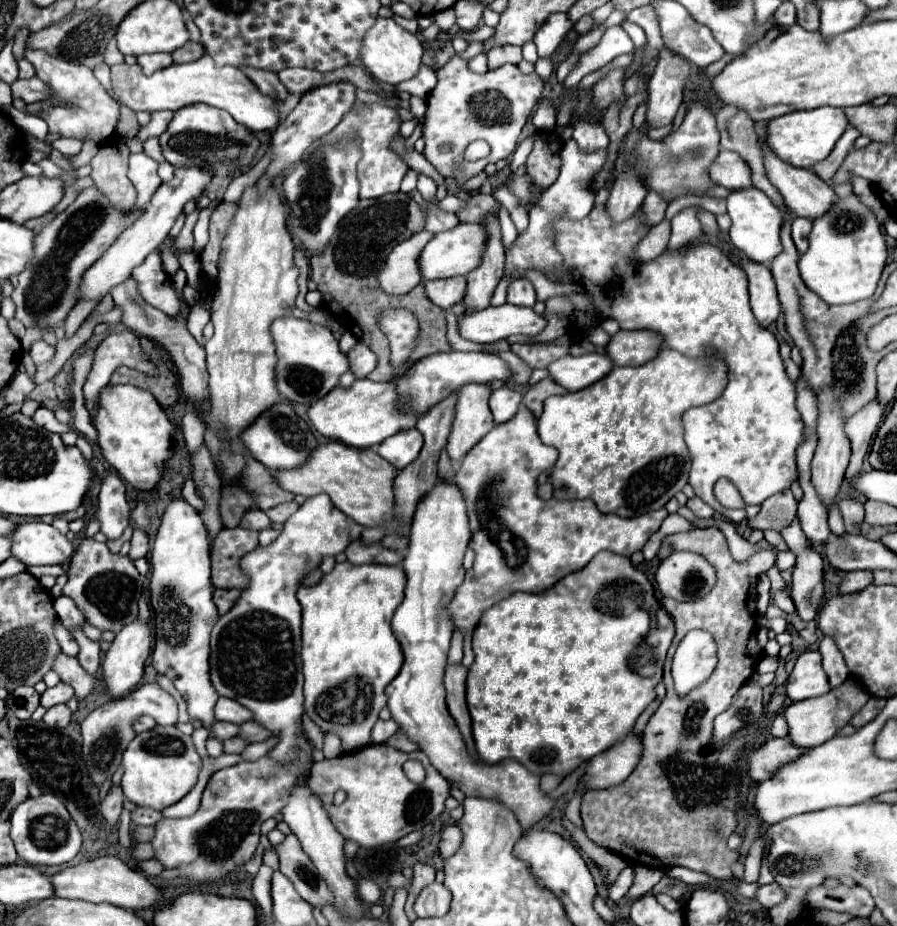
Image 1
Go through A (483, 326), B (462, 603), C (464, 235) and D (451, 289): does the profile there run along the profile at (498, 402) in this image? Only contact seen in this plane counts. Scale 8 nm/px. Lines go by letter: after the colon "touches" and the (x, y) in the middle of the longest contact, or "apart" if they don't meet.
A: apart
B: touches (509, 419)
C: apart
D: apart

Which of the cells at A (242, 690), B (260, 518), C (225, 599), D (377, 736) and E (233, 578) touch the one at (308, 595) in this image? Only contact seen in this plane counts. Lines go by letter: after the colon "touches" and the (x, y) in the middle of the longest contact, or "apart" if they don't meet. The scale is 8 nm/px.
A: touches (301, 647)
B: apart
C: apart
D: touches (371, 731)
E: apart

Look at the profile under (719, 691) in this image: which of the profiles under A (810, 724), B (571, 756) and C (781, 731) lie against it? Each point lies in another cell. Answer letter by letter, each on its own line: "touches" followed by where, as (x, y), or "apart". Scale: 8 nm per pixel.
A: apart
B: touches (673, 625)
C: apart

